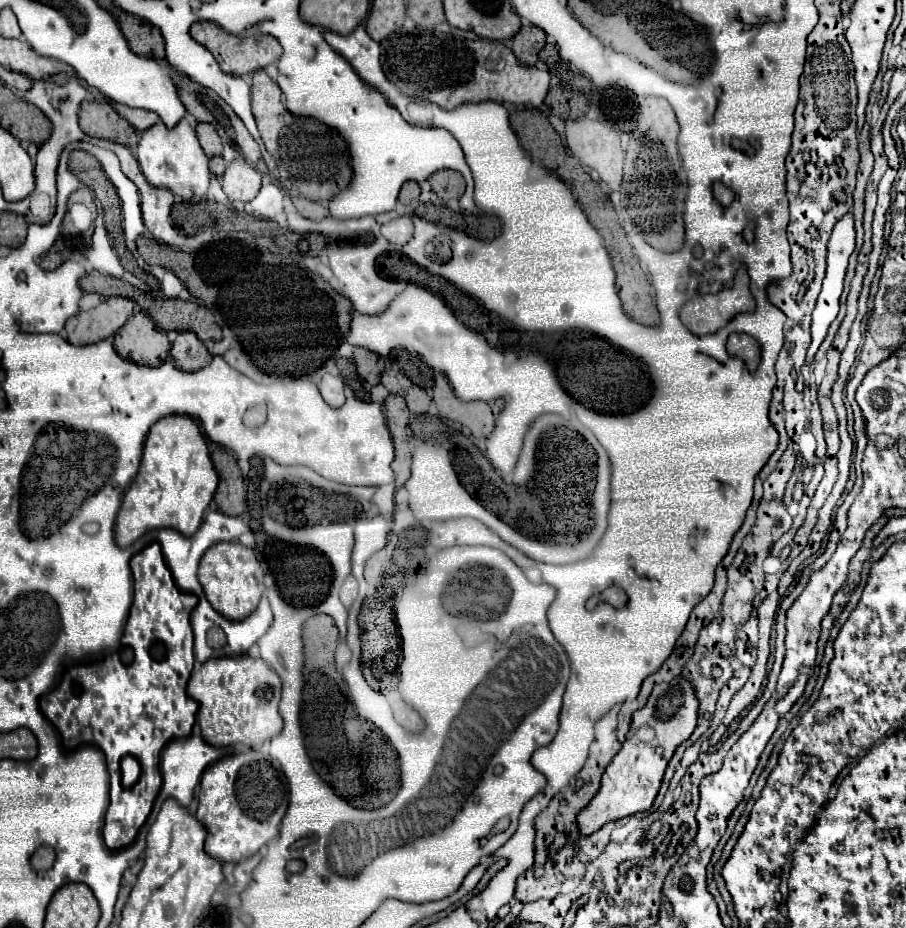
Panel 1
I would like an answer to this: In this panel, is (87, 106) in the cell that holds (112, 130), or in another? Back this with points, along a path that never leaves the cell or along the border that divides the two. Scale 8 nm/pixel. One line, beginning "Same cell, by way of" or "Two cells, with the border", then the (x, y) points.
Same cell, by way of (100, 119)

